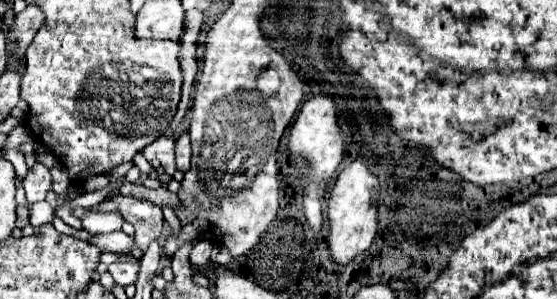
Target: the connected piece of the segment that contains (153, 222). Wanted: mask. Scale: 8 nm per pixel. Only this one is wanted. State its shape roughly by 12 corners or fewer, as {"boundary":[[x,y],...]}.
{"boundary":[[116,195],[96,211],[116,211],[132,223],[144,251],[162,235],[162,209],[150,201]]}

